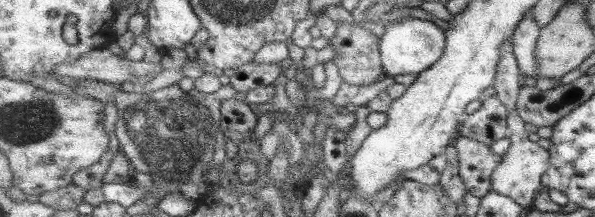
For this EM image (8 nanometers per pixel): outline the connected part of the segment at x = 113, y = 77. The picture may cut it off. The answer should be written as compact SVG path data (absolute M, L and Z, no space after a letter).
M108 49L96 50L82 55L74 63L64 63L55 68L56 77L71 77L77 80L93 79L99 82L118 85L130 82L139 88L152 82L160 72L164 72L165 61L156 62L131 62L122 60Z

